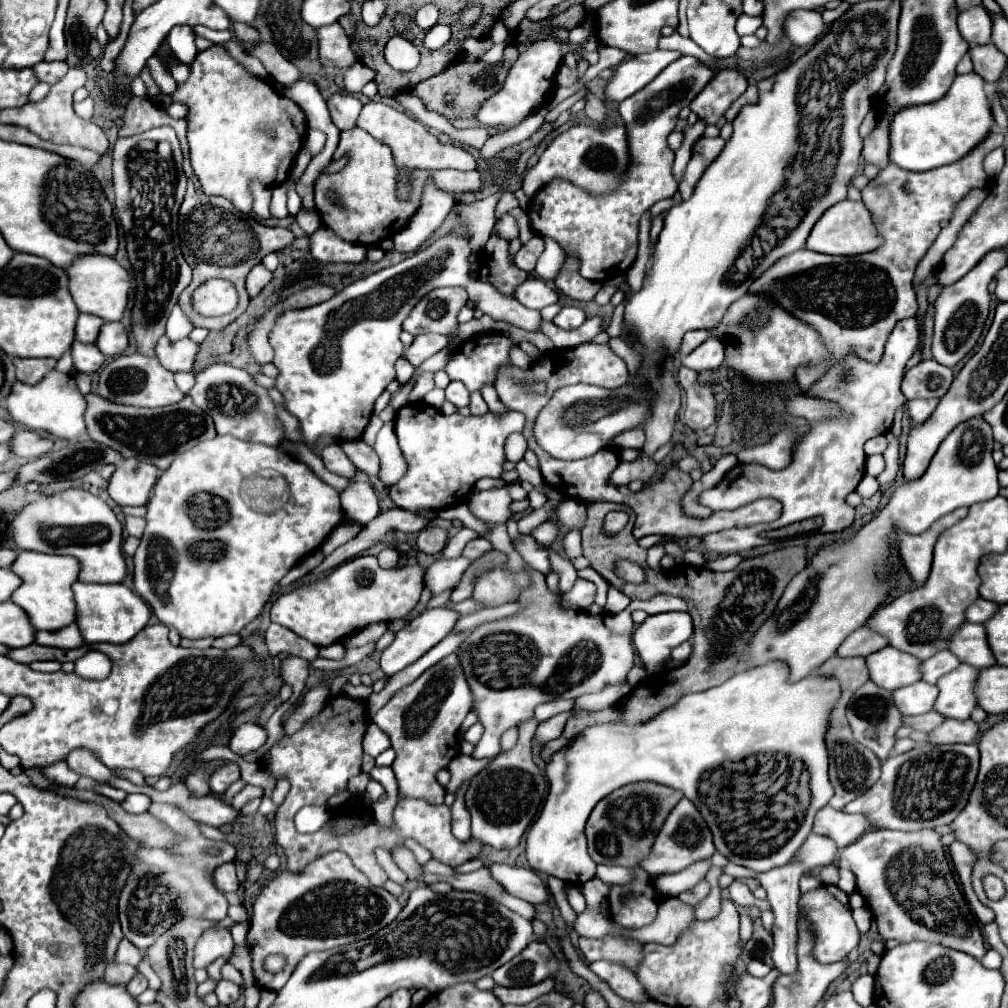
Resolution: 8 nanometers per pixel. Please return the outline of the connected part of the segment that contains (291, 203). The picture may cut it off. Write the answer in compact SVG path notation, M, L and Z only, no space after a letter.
M293 181L289 184L287 200L287 207L289 207L289 213L291 215L295 215L297 211L301 211L301 201L299 201L299 195L297 195L295 188L296 182Z

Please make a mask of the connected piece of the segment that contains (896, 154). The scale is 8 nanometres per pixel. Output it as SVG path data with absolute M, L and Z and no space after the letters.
M977 73L957 75L943 99L899 109L889 129L889 163L907 171L929 171L967 155L993 127L983 83Z

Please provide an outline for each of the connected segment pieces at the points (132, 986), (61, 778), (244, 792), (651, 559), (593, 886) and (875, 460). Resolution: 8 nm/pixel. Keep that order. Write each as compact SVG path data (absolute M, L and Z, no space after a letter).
M137 973L137 975L127 983L127 989L129 989L129 993L131 993L133 997L137 997L139 993L143 993L143 991L147 989L147 979L145 979L141 973Z
M55 761L55 765L49 765L45 769L45 777L53 779L59 785L69 785L69 787L75 785L79 779L79 775L73 769L69 769L69 765L65 761Z
M245 785L245 787L233 797L233 807L235 807L235 809L241 809L247 801L257 799L257 797L263 797L263 789L261 789L261 787L255 787L255 785Z
M657 545L657 547L651 547L651 549L648 549L647 551L647 564L651 569L657 571L657 572L663 572L660 561L661 557L665 555L666 552L664 550L664 547L661 547L661 545Z
M593 877L591 881L581 885L581 893L587 899L587 911L599 911L601 909L601 901L609 895L611 891L611 883L603 883L599 881L599 877Z
M873 455L873 457L867 457L867 475L877 477L883 469L885 469L883 455Z

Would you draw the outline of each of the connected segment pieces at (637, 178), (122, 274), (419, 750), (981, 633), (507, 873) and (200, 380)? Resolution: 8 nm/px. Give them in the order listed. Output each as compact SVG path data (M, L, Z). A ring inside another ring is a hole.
M681 55L677 61L667 65L667 69L663 69L663 73L659 73L659 77L655 77L655 81L651 81L651 85L643 87L639 93L631 95L627 101L623 101L619 105L619 115L621 115L621 119L625 123L625 131L627 131L629 165L623 171L619 185L611 193L593 195L593 193L587 193L585 189L579 189L577 185L571 185L571 181L567 181L567 179L553 179L543 189L539 189L539 193L535 193L531 197L527 215L531 219L533 231L543 237L553 237L566 253L573 253L579 257L580 273L585 279L591 281L613 279L617 275L627 273L627 269L633 265L635 255L637 255L637 241L639 241L639 219L657 201L669 199L677 193L679 183L673 175L675 151L669 149L667 137L677 123L679 111L695 99L695 95L709 83L709 79L713 75L715 73L707 65L703 65L697 57Z
M99 253L75 257L73 265L69 265L65 273L69 277L71 297L81 313L91 313L105 321L119 321L123 317L123 311L127 307L129 275L113 257L103 257Z
M451 653L449 657L441 659L437 665L429 667L417 681L413 681L411 685L399 689L397 693L393 693L393 697L387 701L385 707L381 707L371 721L375 725L379 725L379 729L383 729L389 739L391 739L391 747L395 749L395 761L393 761L393 771L399 783L399 795L401 797L411 797L411 799L425 799L429 803L443 803L443 795L445 789L435 781L435 773L445 769L449 765L449 761L459 753L459 741L457 741L457 731L459 725L463 723L463 719L467 717L467 713L471 711L471 691L469 685L465 681L463 669L459 665L459 659L455 653Z
M963 623L959 631L955 631L955 637L951 637L947 649L959 657L961 663L973 665L977 669L995 665L995 659L991 655L991 649L987 645L985 629L983 625Z
M491 865L489 867L493 879L497 879L511 895L525 899L533 905L549 901L549 889L543 879L529 867L513 867L513 865Z
M223 363L211 365L195 373L195 387L191 389L189 395L193 397L195 405L199 405L205 413L211 415L219 435L231 435L243 441L265 443L271 447L277 447L285 439L283 427L277 421L275 405L269 399L267 389L253 383L251 375L243 369L223 365Z

